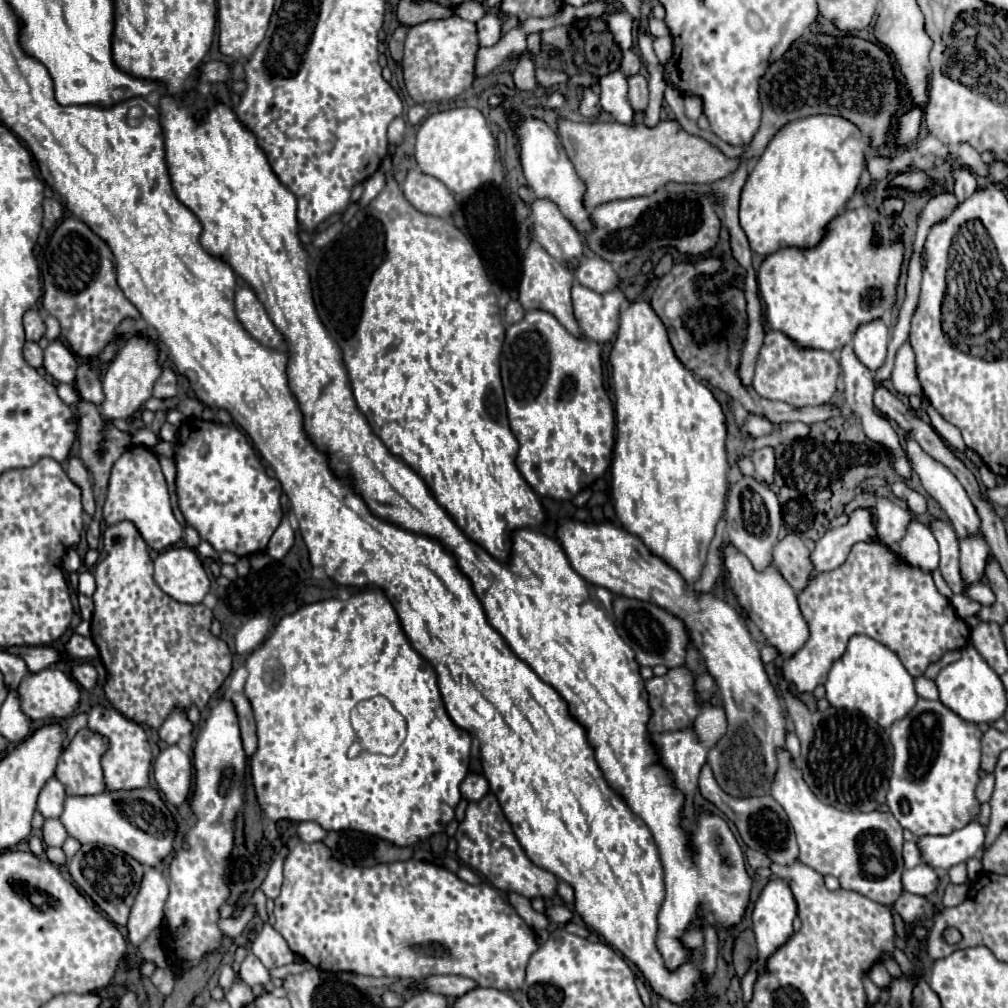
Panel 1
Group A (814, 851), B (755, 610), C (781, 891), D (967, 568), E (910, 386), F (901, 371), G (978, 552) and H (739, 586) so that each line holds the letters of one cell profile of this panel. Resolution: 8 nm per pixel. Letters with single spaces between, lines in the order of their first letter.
A
B H
C
D G
E F

